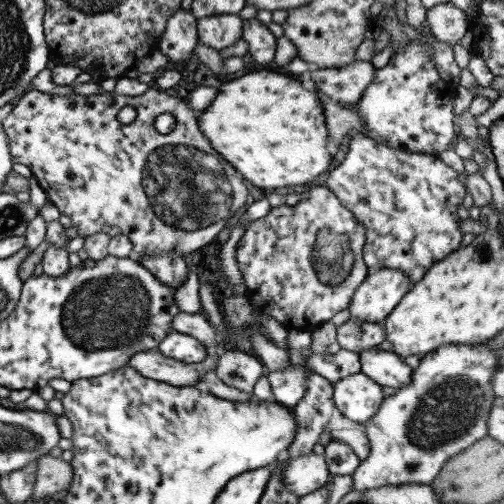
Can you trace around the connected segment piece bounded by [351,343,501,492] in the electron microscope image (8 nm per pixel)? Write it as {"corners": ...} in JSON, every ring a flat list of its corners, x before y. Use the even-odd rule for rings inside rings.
{"corners":[[488,343,484,344,445,344,438,347,435,351,428,352,420,359,420,364,413,368,412,381,406,388,400,388,396,394,384,399,379,406,378,412,372,419,366,421,365,435,370,441,370,454,361,460,358,468,351,474,353,476,353,490,362,492,368,489,380,488,380,487,397,487,401,484,418,483,418,484,432,484,433,480,438,476,438,473,442,470,442,467,447,464,450,458,456,456,458,453,466,450,469,446,472,446,477,440,482,440,489,434,489,412,493,405,499,401,494,396,494,390,492,390,492,377,497,369,501,366,499,361,501,358,501,350,491,349]]}

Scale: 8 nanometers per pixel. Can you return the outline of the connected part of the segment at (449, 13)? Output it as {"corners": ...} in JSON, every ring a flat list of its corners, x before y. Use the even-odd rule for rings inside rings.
{"corners":[[450,2,429,8,427,21,439,43,458,43,470,29,467,13]]}

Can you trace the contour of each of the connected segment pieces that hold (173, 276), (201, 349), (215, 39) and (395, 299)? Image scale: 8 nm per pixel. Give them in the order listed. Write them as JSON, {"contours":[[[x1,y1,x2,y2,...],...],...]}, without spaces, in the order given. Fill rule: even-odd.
{"contours":[[[174,251,144,255,138,263,149,272,152,272,164,285,172,289,182,287,186,279,188,279,188,266,182,255,178,255]],[[173,330,162,339,156,350,188,364,207,358,207,346,200,339]],[[214,15,197,20,199,43,217,51,242,39,243,20,239,15]],[[392,268,370,271,348,306,350,320,383,322,412,288,406,274]]]}

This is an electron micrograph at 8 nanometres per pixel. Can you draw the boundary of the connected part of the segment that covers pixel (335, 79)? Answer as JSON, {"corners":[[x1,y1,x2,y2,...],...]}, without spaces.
{"corners":[[354,61,340,68,315,68,310,70,310,78,316,82,316,86,330,98,344,104,351,104,351,107,358,104,364,91,374,80,375,68,371,61]]}

